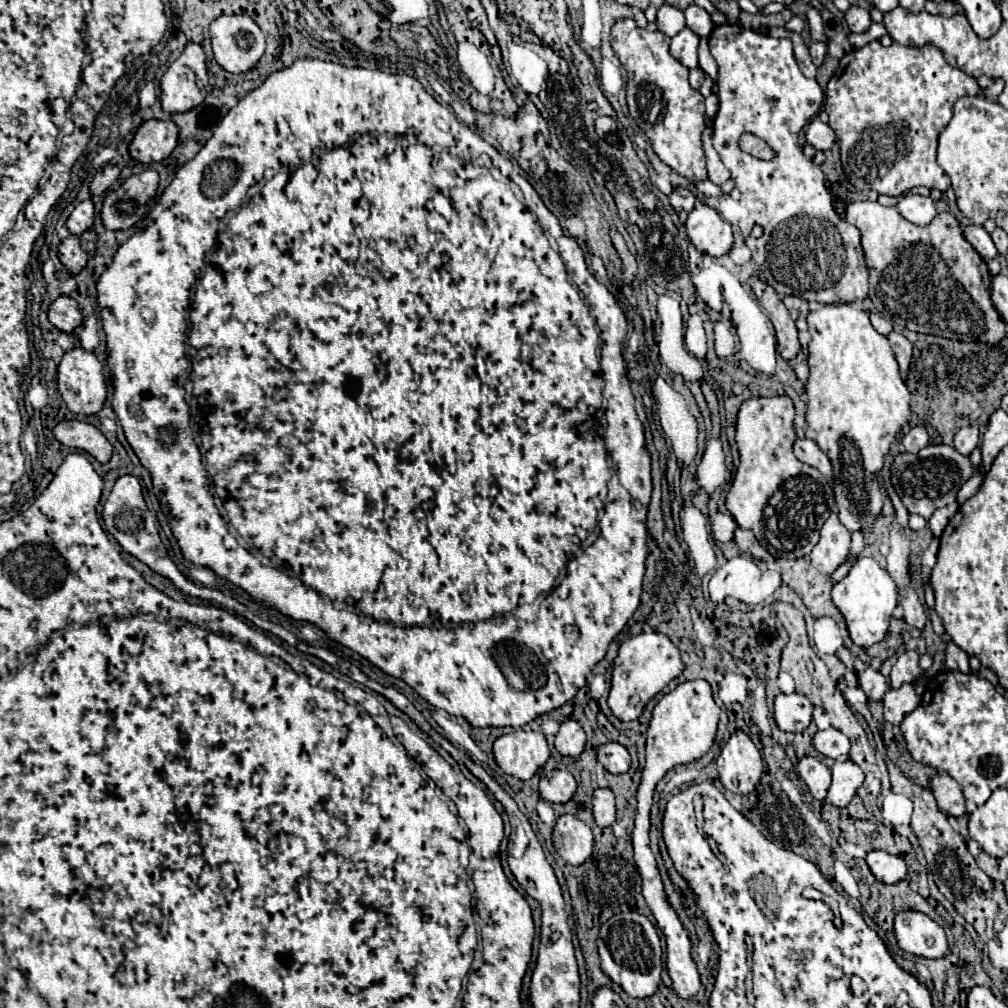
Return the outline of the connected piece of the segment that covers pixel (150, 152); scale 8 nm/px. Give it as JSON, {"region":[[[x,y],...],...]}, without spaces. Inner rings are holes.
{"region":[[[146,120],[136,130],[128,152],[132,160],[142,164],[162,162],[178,142],[178,126],[170,120]]]}

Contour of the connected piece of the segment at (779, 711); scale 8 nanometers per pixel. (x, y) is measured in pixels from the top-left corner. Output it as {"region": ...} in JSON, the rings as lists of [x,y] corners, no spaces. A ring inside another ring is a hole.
{"region":[[[778,694],[774,698],[774,720],[782,732],[802,732],[812,720],[812,704],[802,694]]]}

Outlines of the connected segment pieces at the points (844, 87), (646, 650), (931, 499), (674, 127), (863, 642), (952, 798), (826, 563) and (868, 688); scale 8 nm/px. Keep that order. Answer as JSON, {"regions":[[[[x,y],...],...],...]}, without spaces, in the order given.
{"regions":[[[[876,40],[860,50],[854,50],[852,54],[844,54],[838,70],[828,82],[824,102],[828,126],[834,130],[840,146],[844,178],[858,190],[876,190],[886,196],[902,196],[916,186],[946,192],[950,188],[950,178],[936,162],[938,136],[952,118],[954,102],[962,96],[978,96],[980,92],[982,88],[976,78],[950,66],[942,50],[934,44],[914,48],[892,42],[890,48],[884,48]]],[[[648,632],[648,634],[638,634],[624,640],[620,644],[614,670],[612,670],[612,686],[608,696],[608,706],[612,714],[622,722],[636,720],[644,712],[646,704],[682,670],[684,670],[684,664],[680,660],[680,652],[670,642],[668,636],[658,632]]],[[[938,444],[926,446],[918,454],[898,454],[894,460],[894,476],[892,484],[902,498],[906,510],[910,514],[920,514],[922,518],[930,518],[934,510],[946,506],[956,500],[960,486],[972,476],[968,456],[962,456],[954,446]]],[[[632,18],[626,20],[618,20],[612,28],[612,48],[620,60],[620,64],[626,68],[628,72],[628,84],[626,84],[626,100],[628,100],[628,110],[630,116],[634,118],[634,122],[640,126],[640,130],[644,132],[644,136],[650,140],[656,156],[670,166],[674,172],[678,172],[680,176],[692,180],[692,182],[700,182],[706,180],[706,156],[702,150],[702,140],[700,134],[706,128],[706,116],[704,116],[704,96],[690,88],[688,84],[688,70],[682,68],[682,64],[678,64],[678,60],[674,60],[670,56],[670,38],[666,34],[662,34],[660,30],[656,32],[648,32],[644,28],[638,28],[634,24]]],[[[860,556],[852,564],[850,572],[840,582],[834,584],[832,602],[844,616],[852,642],[862,648],[870,648],[872,644],[882,642],[888,632],[888,620],[898,604],[898,590],[894,580],[888,576],[884,568],[880,568],[880,564],[874,558]]],[[[938,774],[930,780],[930,790],[934,792],[934,798],[938,802],[938,808],[954,818],[960,818],[966,814],[966,800],[962,786],[950,778],[948,774]]],[[[832,514],[820,530],[820,540],[810,552],[810,562],[820,574],[828,576],[840,564],[844,564],[848,556],[848,548],[850,548],[850,532],[846,532],[838,516]]],[[[866,668],[864,674],[860,676],[860,688],[864,690],[864,694],[868,696],[868,700],[876,700],[880,702],[888,690],[888,684],[884,680],[884,676],[878,670]]]]}

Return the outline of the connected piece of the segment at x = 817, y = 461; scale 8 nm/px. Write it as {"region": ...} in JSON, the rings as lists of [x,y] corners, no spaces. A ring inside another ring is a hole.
{"region":[[[808,436],[796,438],[796,442],[794,442],[794,454],[796,454],[798,460],[802,460],[802,462],[814,466],[814,468],[818,468],[826,478],[832,476],[832,468],[830,468],[828,456]]]}

